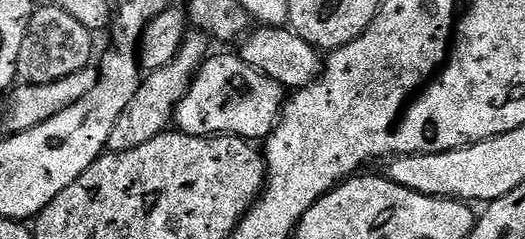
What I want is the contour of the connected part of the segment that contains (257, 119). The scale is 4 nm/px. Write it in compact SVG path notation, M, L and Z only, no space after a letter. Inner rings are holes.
M212 55L192 78L191 87L178 103L174 125L179 132L191 137L227 135L243 137L249 143L256 143L272 134L285 100L285 90L279 83L247 65L239 55Z

